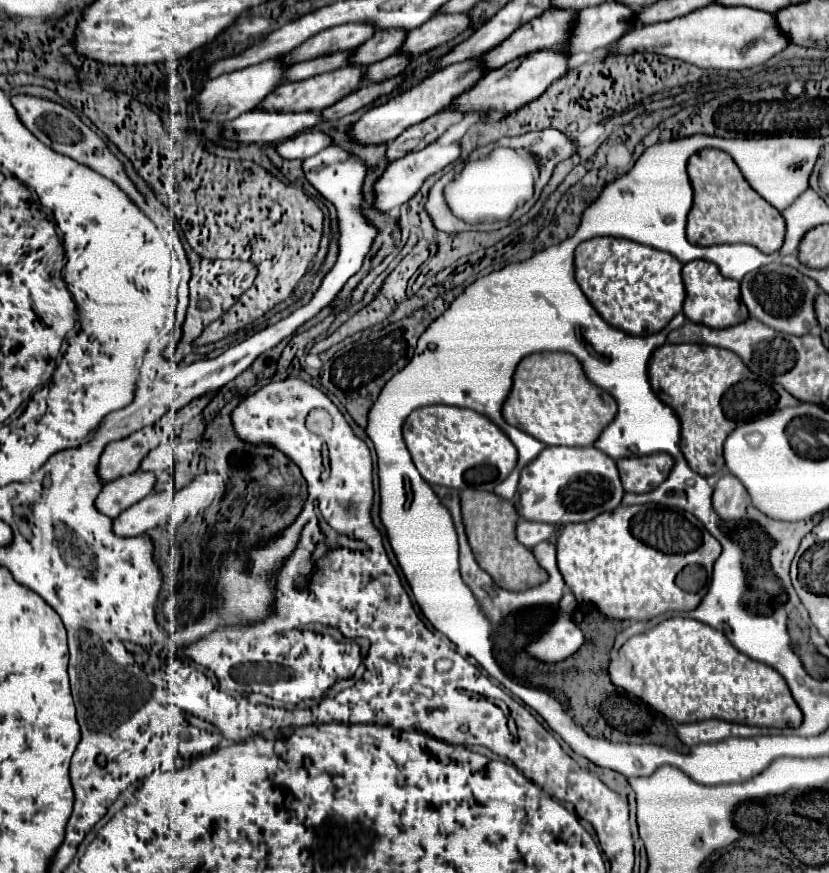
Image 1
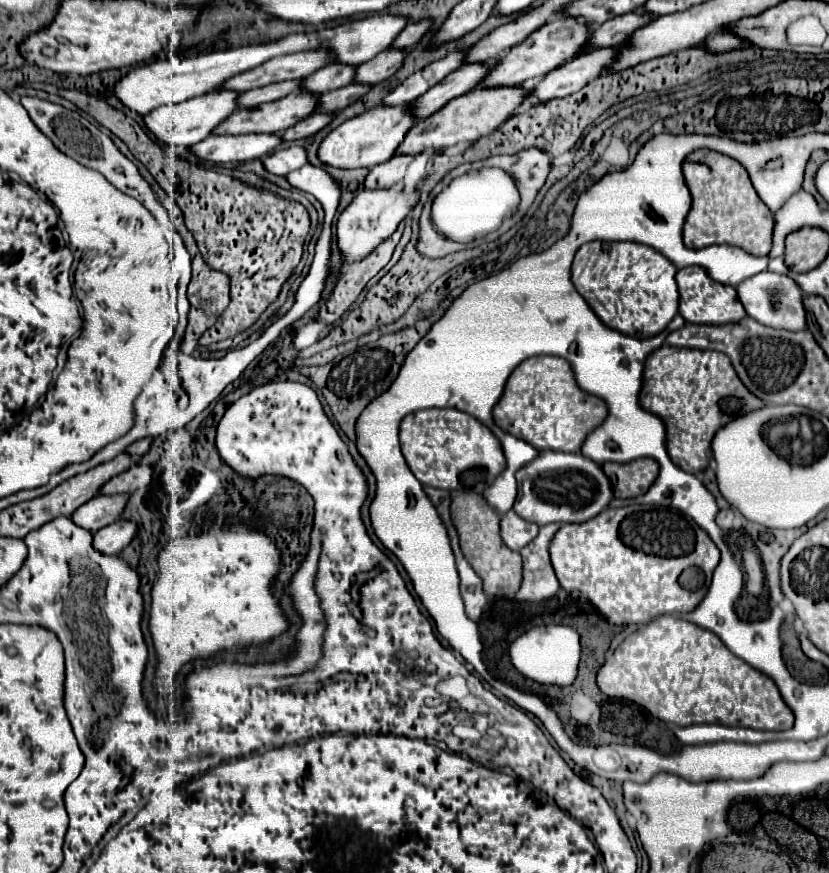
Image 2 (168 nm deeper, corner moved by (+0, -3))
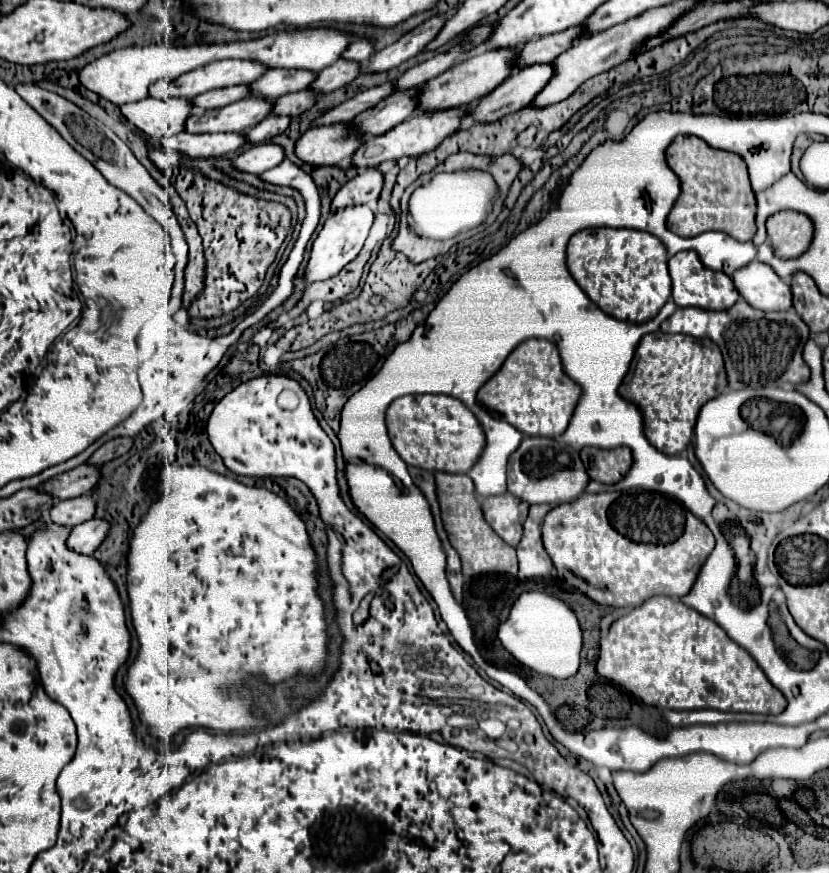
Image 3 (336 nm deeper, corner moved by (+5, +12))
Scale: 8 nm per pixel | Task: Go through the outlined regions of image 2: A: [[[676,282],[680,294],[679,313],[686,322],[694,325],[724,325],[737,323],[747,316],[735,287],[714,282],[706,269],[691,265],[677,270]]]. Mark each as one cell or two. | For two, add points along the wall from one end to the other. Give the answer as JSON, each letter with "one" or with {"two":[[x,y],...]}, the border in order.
{"A":"one"}

